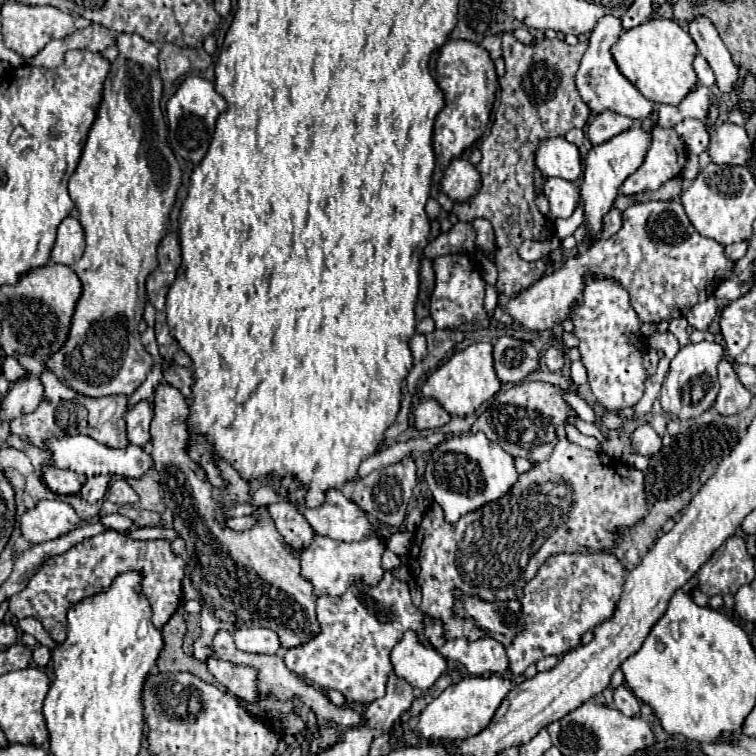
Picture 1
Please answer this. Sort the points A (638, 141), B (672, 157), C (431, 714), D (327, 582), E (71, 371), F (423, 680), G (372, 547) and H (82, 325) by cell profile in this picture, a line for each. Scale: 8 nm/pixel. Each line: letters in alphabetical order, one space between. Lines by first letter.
A
B
C
D G
E H
F

